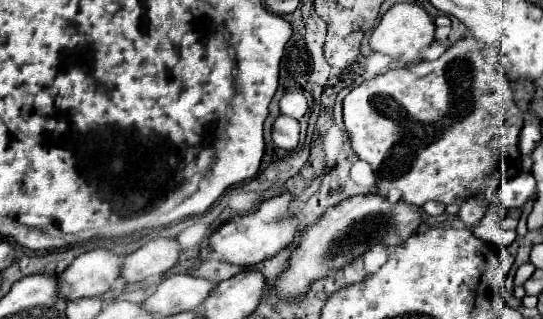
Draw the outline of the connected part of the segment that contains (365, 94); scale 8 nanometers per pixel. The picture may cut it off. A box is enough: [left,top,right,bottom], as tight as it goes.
[344,37,522,247]

